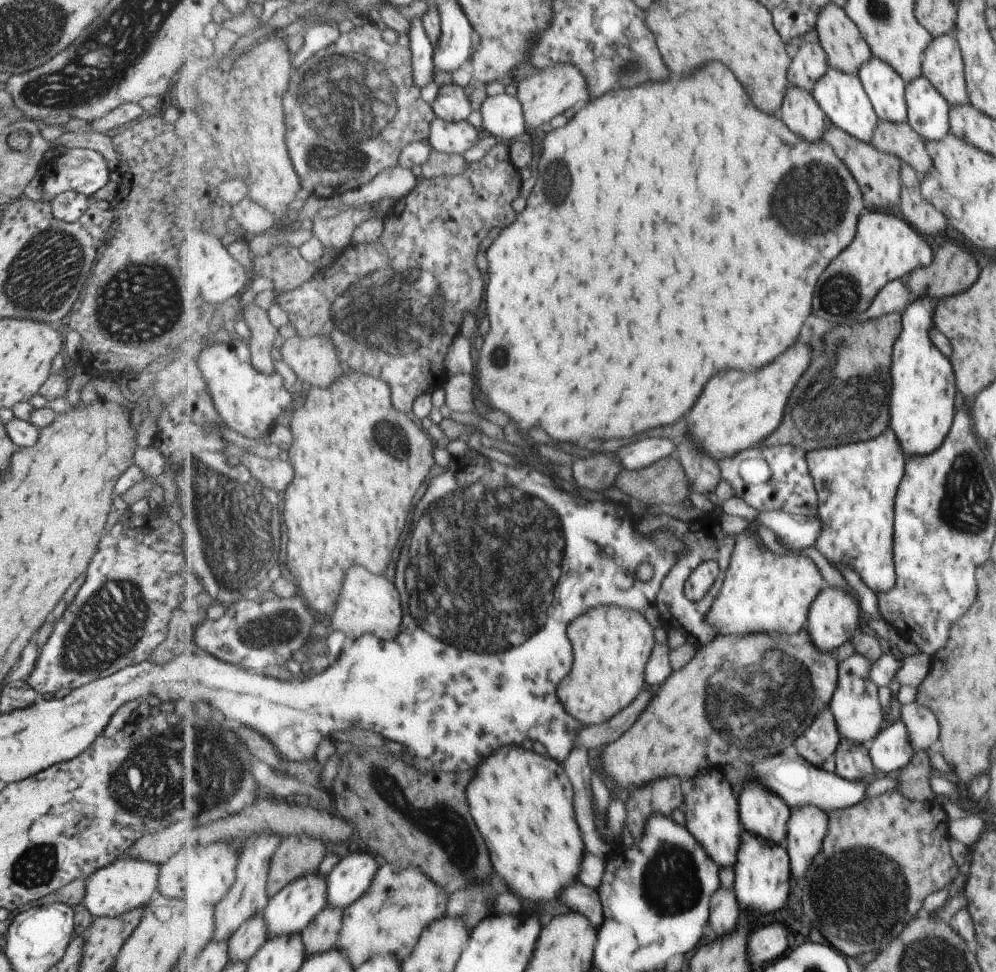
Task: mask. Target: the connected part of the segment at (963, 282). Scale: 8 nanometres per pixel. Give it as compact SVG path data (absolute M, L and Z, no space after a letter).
M942 242L934 256L934 262L926 267L917 267L905 277L906 287L909 289L911 296L929 297L934 302L943 298L949 298L951 294L963 292L967 286L971 286L977 278L977 264L975 260L971 260L971 256L967 256L967 252L963 252L961 246L957 246L955 242Z

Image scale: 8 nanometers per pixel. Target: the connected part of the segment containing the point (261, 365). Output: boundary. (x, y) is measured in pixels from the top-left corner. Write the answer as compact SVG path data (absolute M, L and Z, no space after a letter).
M249 304L249 308L241 314L251 330L248 343L255 368L262 373L272 375L275 374L275 359L278 358L273 346L280 329L275 328L267 316L269 316L267 311L258 304Z

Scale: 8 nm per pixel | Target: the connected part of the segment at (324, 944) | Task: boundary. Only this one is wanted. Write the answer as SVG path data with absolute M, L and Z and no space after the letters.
M329 905L325 911L320 912L301 933L308 956L321 954L337 947L343 923L343 909Z

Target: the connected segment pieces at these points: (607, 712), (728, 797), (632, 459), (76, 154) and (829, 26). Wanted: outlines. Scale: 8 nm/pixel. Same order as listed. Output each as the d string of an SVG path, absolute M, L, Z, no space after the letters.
M615 605L590 608L575 619L569 636L575 644L571 676L558 686L558 695L575 719L585 726L611 720L645 688L645 668L656 645L656 629L641 611Z
M709 770L691 780L692 789L685 799L685 824L720 868L734 868L738 862L745 830L740 815L738 790L729 784L729 779L723 776L723 772L719 772L719 770Z
M648 437L621 448L617 456L622 462L622 470L638 471L673 455L677 448L671 438Z
M67 149L50 161L43 161L37 173L41 179L42 200L49 202L65 190L80 192L89 197L107 182L109 170L105 165L105 160L95 149Z
M829 3L818 19L819 41L826 49L828 64L846 73L857 73L873 54L845 7Z

